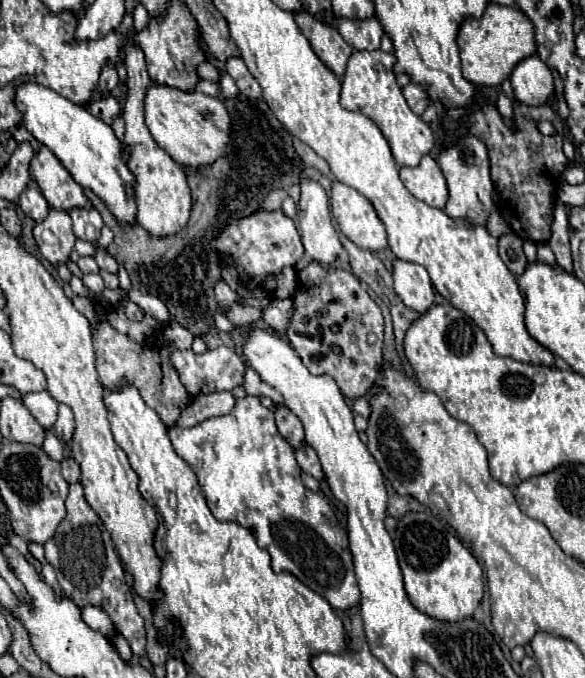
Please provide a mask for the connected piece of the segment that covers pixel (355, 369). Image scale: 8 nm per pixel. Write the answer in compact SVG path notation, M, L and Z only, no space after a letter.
M310 264L298 272L298 282L302 284L294 292L296 312L286 338L312 374L330 376L350 400L364 396L382 366L384 320L380 308L360 286L360 280L346 270Z

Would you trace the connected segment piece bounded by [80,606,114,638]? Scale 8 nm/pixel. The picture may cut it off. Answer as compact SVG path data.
M84 606L80 608L82 612L82 620L96 632L104 634L106 638L114 636L114 626L110 624L110 618L106 616L106 612L102 612L102 608L94 608L94 606Z

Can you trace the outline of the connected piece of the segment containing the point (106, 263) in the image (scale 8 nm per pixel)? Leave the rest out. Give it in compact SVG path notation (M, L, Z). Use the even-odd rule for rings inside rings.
M98 248L98 252L94 254L94 258L96 258L100 270L106 270L106 272L110 272L110 274L118 274L118 264L116 264L116 260L110 258L104 248Z

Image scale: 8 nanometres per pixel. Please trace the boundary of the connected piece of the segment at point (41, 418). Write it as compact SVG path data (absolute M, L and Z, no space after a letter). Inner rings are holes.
M46 390L24 394L22 404L30 410L30 414L44 430L50 430L54 426L54 420L58 416L58 402Z

